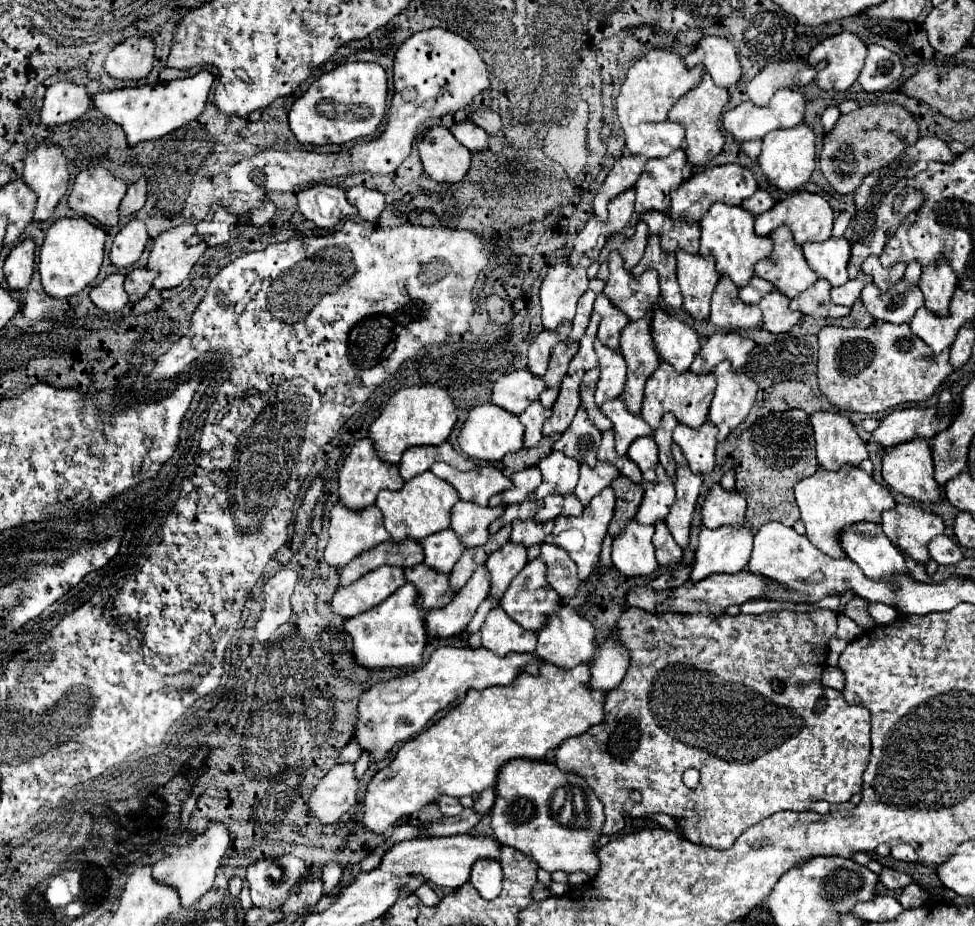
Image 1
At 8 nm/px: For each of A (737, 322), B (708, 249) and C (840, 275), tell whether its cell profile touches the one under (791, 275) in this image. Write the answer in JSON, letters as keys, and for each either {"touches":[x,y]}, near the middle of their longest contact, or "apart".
{"A":"apart","B":{"touches":[766,257]},"C":{"touches":[808,263]}}

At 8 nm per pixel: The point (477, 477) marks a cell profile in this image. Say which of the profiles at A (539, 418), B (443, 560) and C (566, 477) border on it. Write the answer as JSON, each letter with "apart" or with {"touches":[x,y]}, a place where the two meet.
{"A":"apart","B":"apart","C":"apart"}

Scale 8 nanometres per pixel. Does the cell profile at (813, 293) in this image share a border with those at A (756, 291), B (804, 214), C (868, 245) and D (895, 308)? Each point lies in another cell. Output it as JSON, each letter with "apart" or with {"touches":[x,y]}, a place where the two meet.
{"A":"apart","B":"apart","C":"apart","D":"apart"}

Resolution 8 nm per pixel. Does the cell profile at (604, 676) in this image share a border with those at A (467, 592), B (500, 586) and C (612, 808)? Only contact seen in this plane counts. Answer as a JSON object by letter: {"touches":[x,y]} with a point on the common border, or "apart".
{"A":"apart","B":"apart","C":{"touches":[627,664]}}

